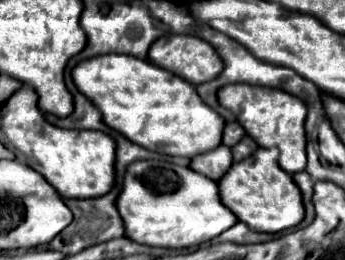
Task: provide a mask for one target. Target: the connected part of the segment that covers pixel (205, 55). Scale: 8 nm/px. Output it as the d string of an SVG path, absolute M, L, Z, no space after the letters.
M169 34L169 36L157 38L149 48L149 60L153 64L189 80L193 86L209 82L223 72L223 60L221 60L221 56L217 56L215 48L209 42L205 42L193 34Z

